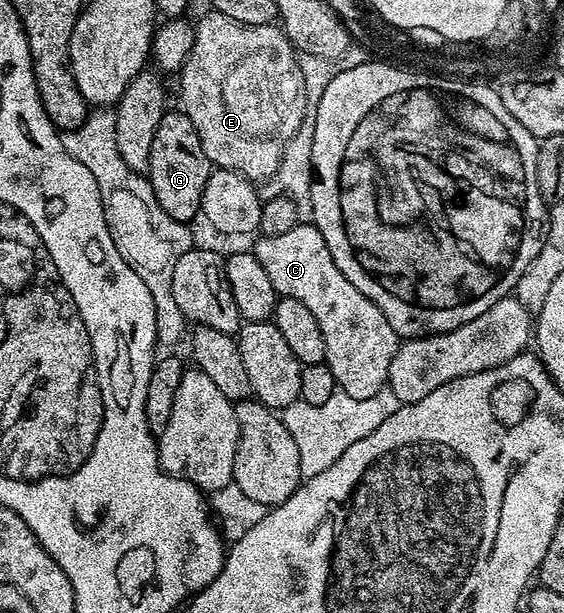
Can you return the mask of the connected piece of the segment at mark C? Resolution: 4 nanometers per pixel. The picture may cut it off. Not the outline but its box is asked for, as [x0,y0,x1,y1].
[253,221,401,397]

